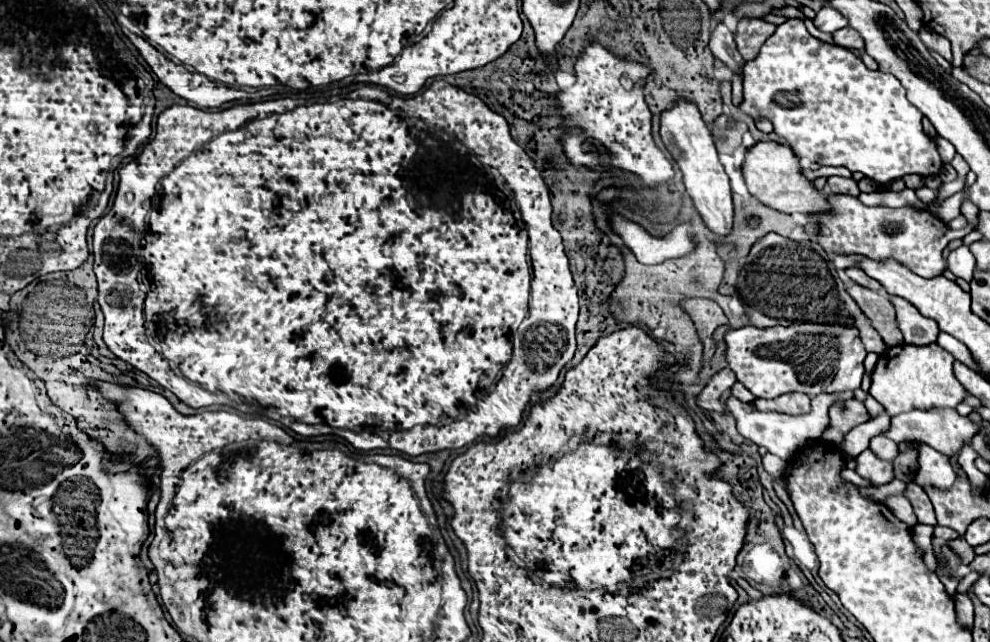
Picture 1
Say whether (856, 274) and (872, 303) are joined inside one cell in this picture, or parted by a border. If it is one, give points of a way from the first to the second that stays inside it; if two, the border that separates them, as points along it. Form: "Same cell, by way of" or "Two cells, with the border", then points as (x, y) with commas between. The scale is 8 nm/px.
Two cells, with the border (852, 282), (856, 282), (861, 286), (866, 286), (867, 288), (870, 288), (874, 291), (883, 292)

